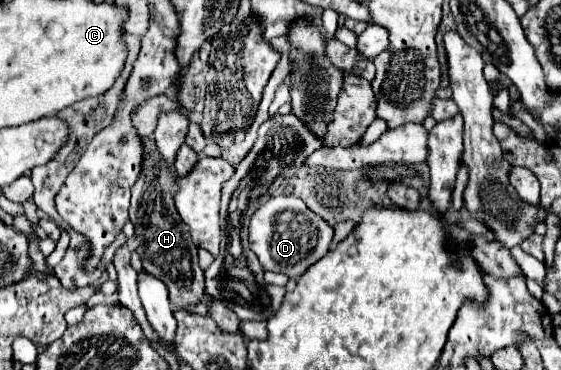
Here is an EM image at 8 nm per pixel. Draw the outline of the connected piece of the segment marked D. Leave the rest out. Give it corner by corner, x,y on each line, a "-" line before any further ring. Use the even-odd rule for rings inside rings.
278,195
270,197
264,205
260,205
248,225
250,231
250,249
256,253
260,265
274,273
284,273
288,277
302,275
310,265
322,259
332,243
334,229
324,223
316,213
308,211
302,199
294,195

